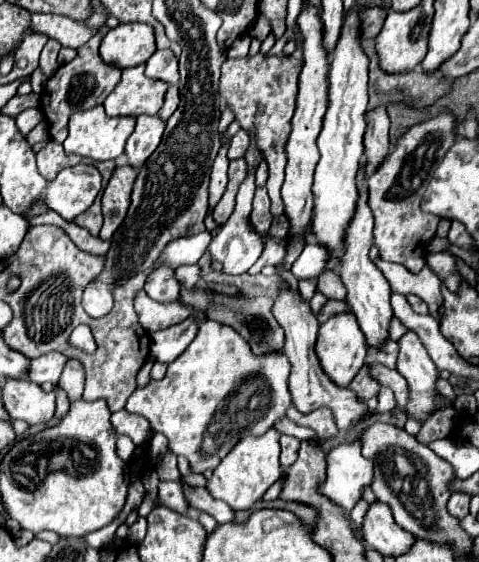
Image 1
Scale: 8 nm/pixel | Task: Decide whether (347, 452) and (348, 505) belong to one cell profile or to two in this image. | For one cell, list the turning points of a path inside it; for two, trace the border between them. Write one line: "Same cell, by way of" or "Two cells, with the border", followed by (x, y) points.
Same cell, by way of (349, 479)

